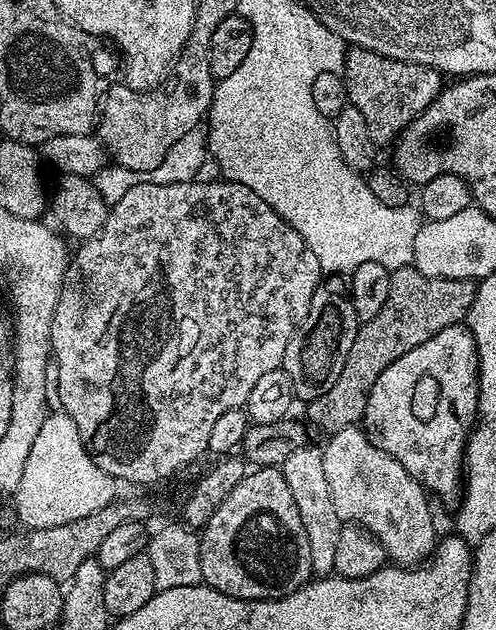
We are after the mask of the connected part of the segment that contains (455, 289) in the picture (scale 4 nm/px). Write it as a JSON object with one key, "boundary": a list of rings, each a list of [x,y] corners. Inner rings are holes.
{"boundary":[[[412,265],[391,270],[391,274],[386,303],[374,319],[361,324],[354,347],[350,347],[350,355],[346,355],[342,375],[334,379],[334,387],[307,402],[309,419],[327,431],[344,429],[348,425],[359,426],[364,420],[370,387],[378,383],[378,375],[382,375],[394,359],[402,359],[406,351],[414,351],[414,347],[426,343],[426,339],[434,339],[438,331],[461,324],[474,303],[476,281],[422,275],[422,271]]]}

